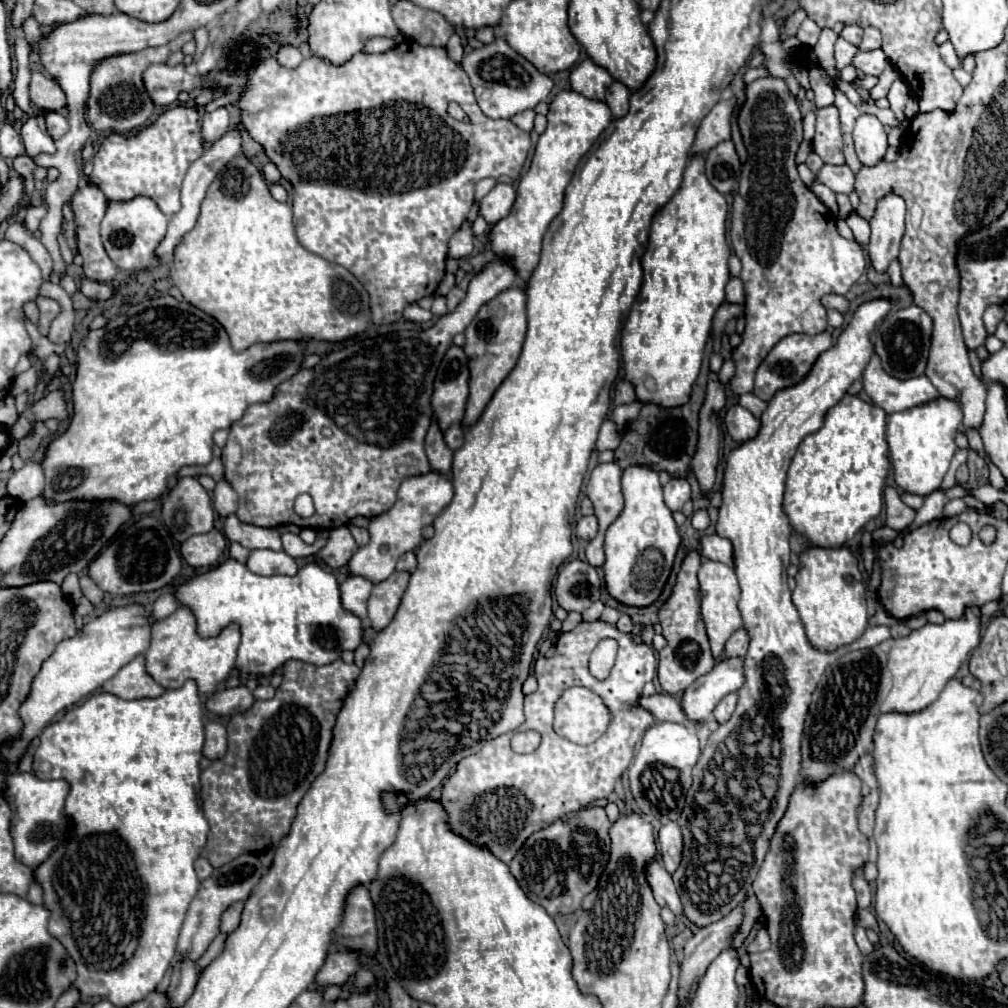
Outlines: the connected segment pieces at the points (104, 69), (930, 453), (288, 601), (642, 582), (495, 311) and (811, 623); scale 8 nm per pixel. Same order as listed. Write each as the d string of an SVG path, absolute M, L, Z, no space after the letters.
M185 32L171 40L165 46L157 48L145 48L141 52L133 54L119 54L113 58L107 58L99 62L91 76L91 96L87 100L87 120L95 130L115 130L115 132L135 132L143 126L147 126L155 118L155 104L147 96L147 90L143 86L143 72L149 64L163 64L169 54L181 50L185 42L193 40L191 32Z
M939 396L933 402L913 406L903 412L895 412L887 420L887 442L895 470L895 482L909 494L929 496L939 490L949 462L957 450L955 436L961 432L963 412L959 402Z
M229 558L207 574L201 574L175 590L181 604L189 606L197 616L197 632L201 636L217 636L229 622L241 626L241 646L237 654L237 670L245 674L273 674L287 660L295 658L315 666L331 664L341 658L345 650L355 650L363 642L363 624L353 612L341 604L341 590L335 574L327 572L317 562L309 562L295 576L259 576L245 564Z
M627 466L621 486L625 506L605 532L605 584L613 598L631 606L649 606L659 598L671 574L681 538L673 512L663 502L663 486L657 470L649 470L649 466Z
M517 286L503 290L493 300L483 304L481 310L477 312L477 316L473 318L473 322L467 326L467 330L465 330L467 340L465 340L463 350L469 356L469 370L471 370L469 388L471 388L471 394L469 394L469 402L467 402L465 418L463 418L465 426L471 426L473 422L477 422L479 414L485 410L485 406L491 400L497 386L513 370L513 366L515 366L515 362L521 354L525 332L527 332L525 292L523 292L523 288L517 288Z
M809 546L799 554L801 566L795 576L793 604L805 624L809 642L819 650L835 650L851 644L867 630L867 600L863 574L851 548L819 548Z

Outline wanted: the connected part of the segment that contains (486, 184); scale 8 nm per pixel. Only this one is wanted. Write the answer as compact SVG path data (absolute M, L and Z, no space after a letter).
M483 178L483 180L479 180L477 186L475 186L475 204L479 204L481 198L483 198L495 184L497 184L495 178Z

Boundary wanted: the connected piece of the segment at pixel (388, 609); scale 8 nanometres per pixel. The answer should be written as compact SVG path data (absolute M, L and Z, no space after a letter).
M393 572L387 580L377 582L373 586L367 608L375 630L383 630L393 620L401 596L407 588L407 582L409 582L409 572Z

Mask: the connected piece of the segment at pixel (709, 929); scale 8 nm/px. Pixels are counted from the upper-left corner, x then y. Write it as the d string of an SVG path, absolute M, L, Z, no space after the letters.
M735 908L723 920L699 928L695 936L687 940L685 958L679 964L679 988L677 988L679 1006L687 1004L693 986L705 974L707 966L721 954L723 948L729 946L731 942L729 938L741 926L741 920L743 920L743 910Z

